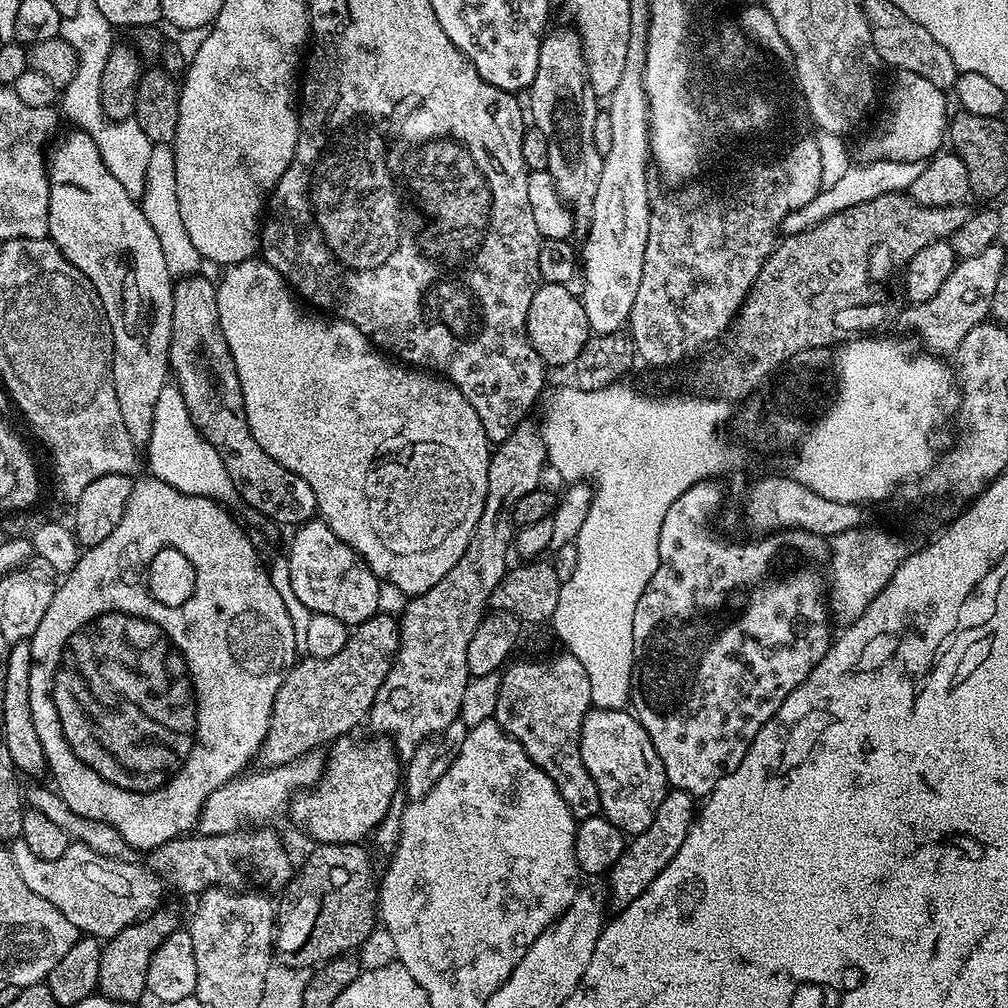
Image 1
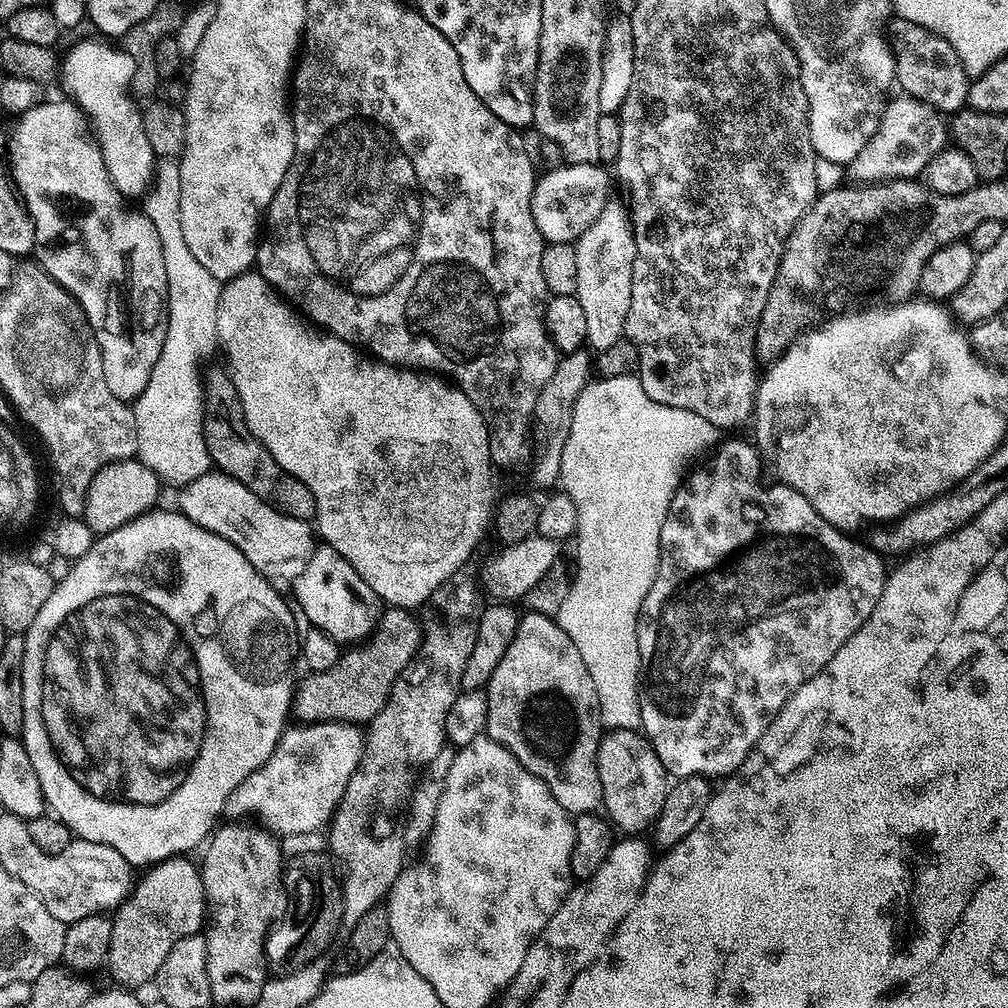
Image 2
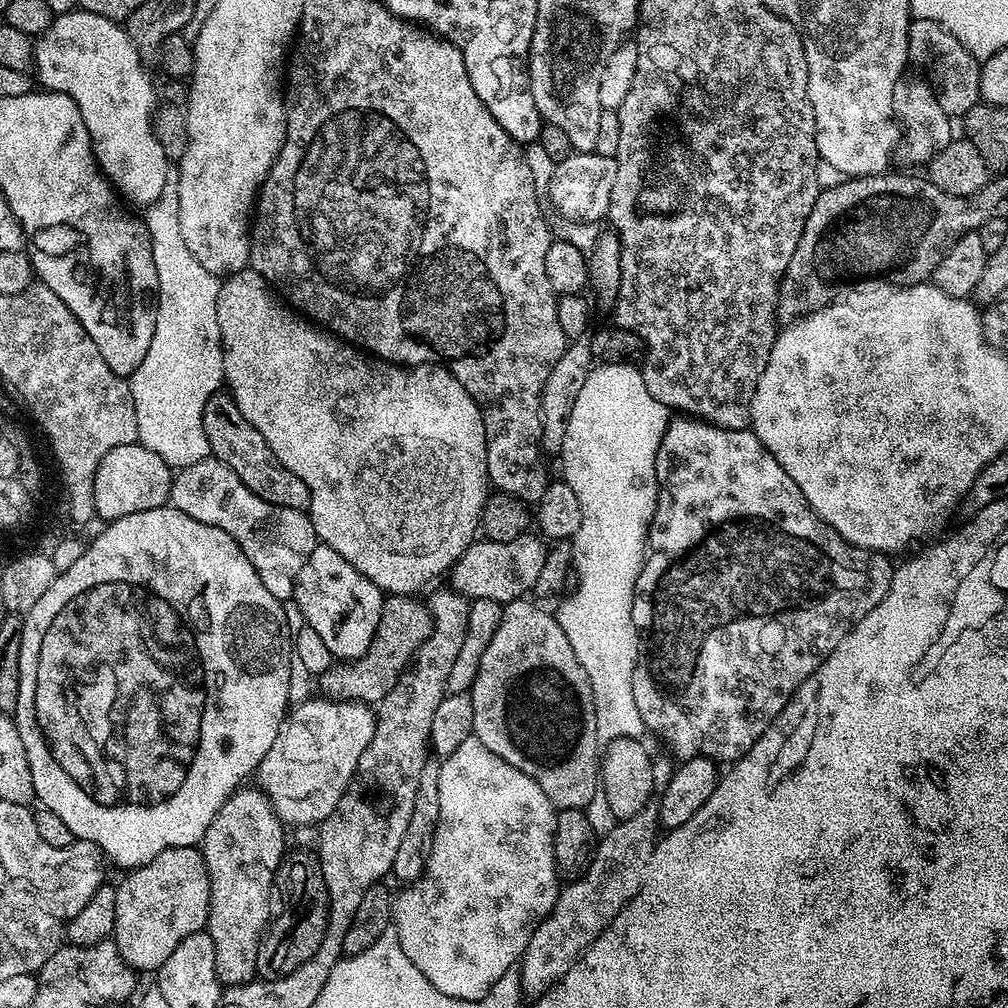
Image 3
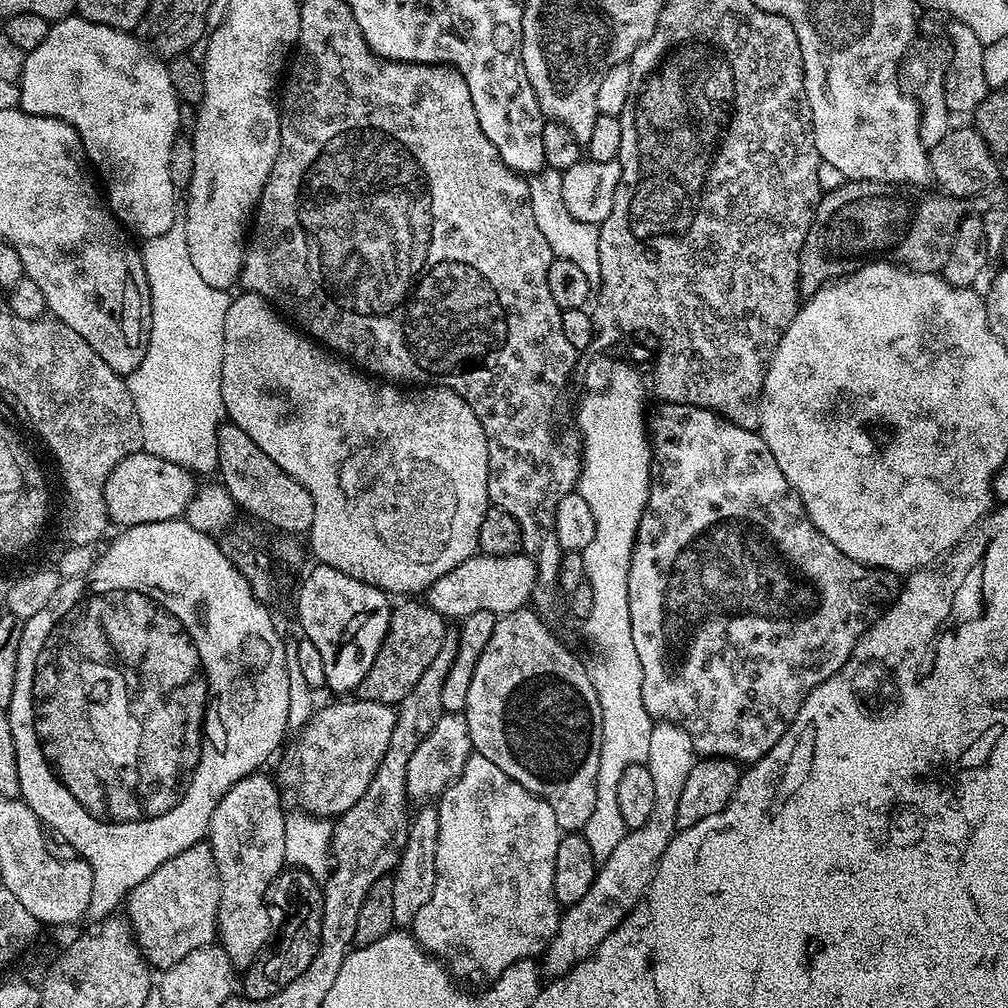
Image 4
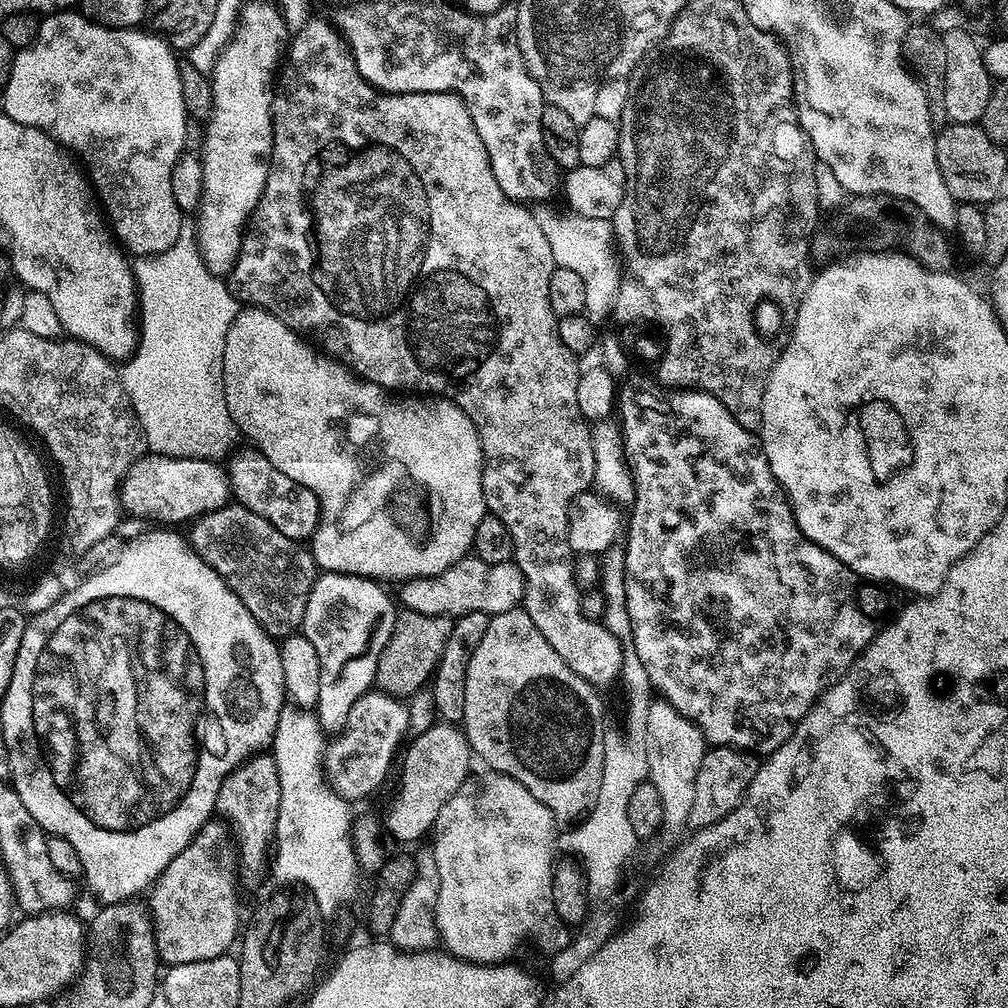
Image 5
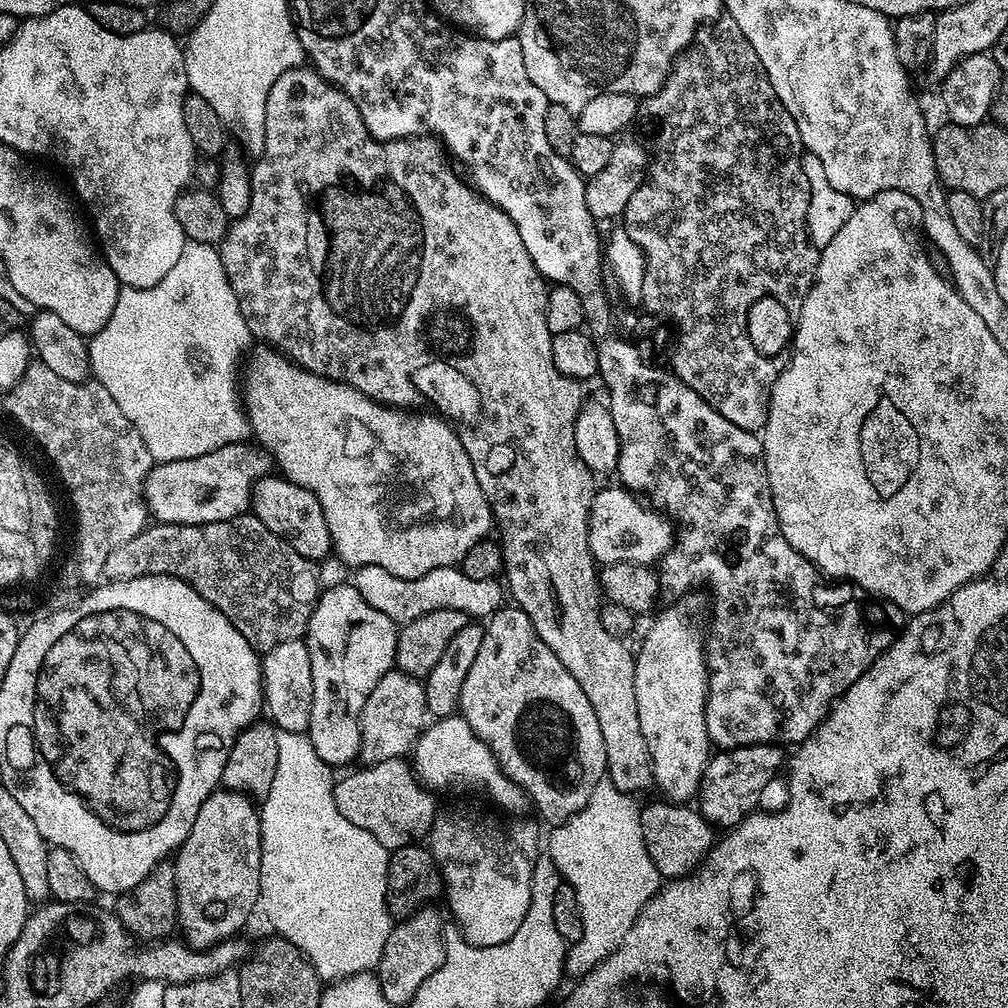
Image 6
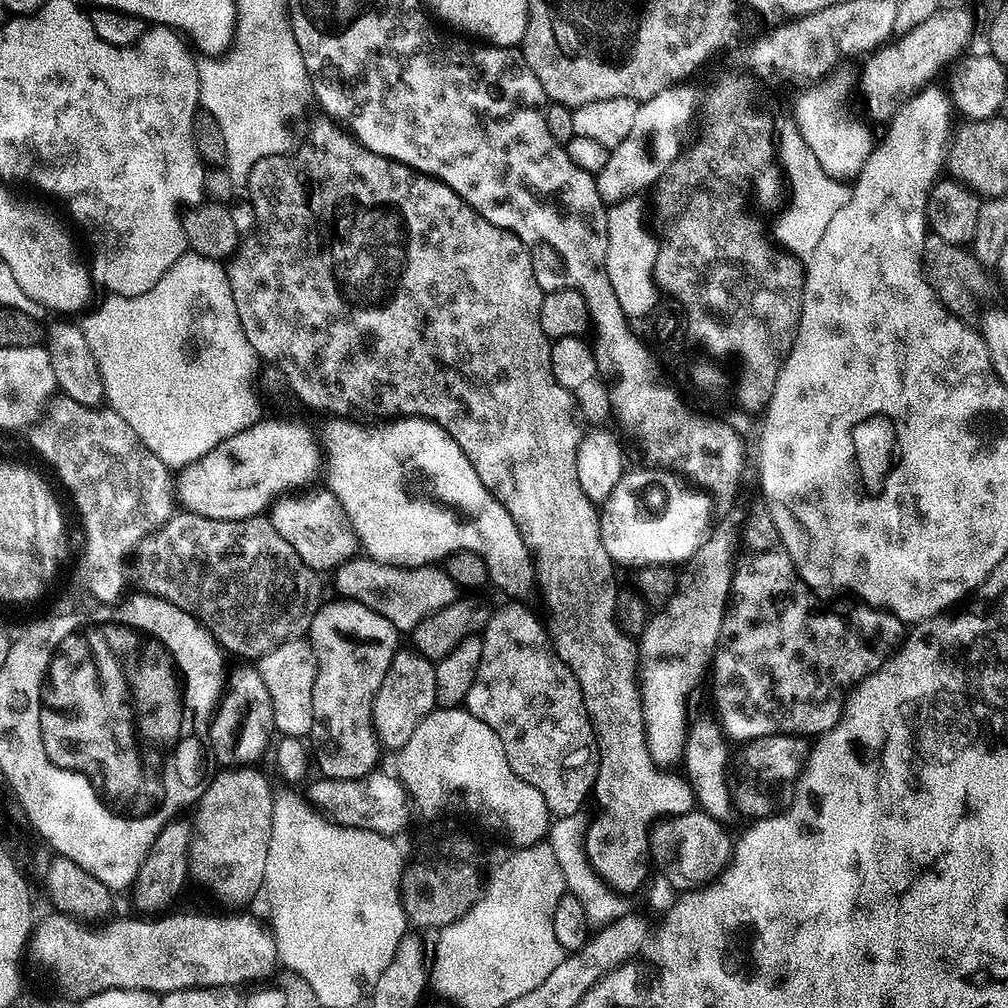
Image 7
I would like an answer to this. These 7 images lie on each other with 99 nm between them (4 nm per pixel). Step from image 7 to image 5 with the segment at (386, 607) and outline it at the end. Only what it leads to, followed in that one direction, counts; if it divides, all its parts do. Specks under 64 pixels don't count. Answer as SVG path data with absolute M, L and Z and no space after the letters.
M474 554L454 562L437 576L415 576L399 585L400 600L407 611L431 616L457 617L467 612L487 612L489 617L521 607L524 599L524 575L514 562L487 564Z

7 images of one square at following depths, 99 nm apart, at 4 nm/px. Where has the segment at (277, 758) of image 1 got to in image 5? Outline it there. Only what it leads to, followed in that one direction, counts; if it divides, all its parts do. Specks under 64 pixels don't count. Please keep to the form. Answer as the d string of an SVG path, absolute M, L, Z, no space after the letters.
M407 610L401 611L394 622L394 630L378 658L375 687L392 696L410 698L431 681L442 650L446 650L446 638L450 638L453 617L431 616Z

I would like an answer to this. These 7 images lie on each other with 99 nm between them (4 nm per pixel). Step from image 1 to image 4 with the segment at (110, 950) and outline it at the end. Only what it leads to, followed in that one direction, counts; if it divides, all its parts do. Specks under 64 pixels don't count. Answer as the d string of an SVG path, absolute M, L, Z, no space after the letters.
M201 842L174 854L154 874L150 874L138 886L128 892L126 919L132 926L132 935L144 959L153 969L163 970L182 962L190 950L198 950L213 943L218 936L218 910L220 909L220 875L212 853L212 845Z

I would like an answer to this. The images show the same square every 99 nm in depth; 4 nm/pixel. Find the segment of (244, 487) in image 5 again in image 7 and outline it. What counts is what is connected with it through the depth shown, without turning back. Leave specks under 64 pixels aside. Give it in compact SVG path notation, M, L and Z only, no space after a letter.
M324 486L311 488L277 496L270 505L270 519L274 530L278 530L278 534L282 534L282 538L286 538L286 542L290 542L290 546L294 546L294 554L298 554L298 558L302 558L302 562L306 562L306 566L313 568L317 574L325 574L324 572L328 571L331 573L357 555L358 541L354 530L344 516L340 503L334 498L334 494Z

